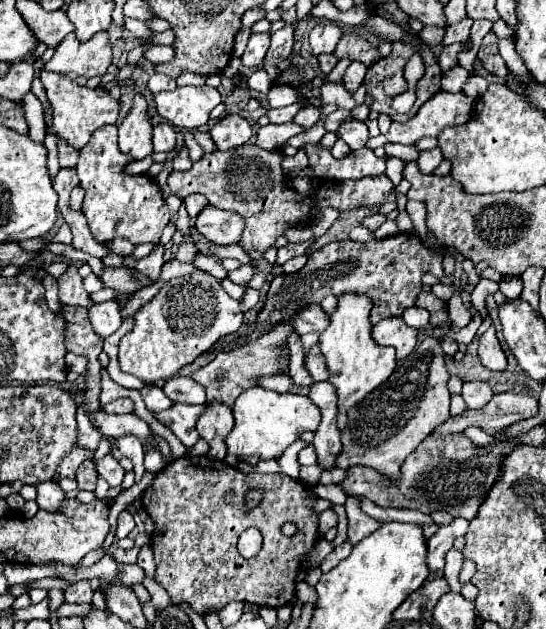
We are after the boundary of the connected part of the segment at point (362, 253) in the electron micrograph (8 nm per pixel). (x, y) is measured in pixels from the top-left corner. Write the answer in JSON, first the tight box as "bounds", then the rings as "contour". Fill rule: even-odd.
{"bounds":[259,233,443,325],"contour":[[[399,233],[395,237],[387,237],[383,241],[373,239],[369,243],[359,241],[335,241],[319,251],[315,251],[307,265],[293,275],[277,275],[269,287],[265,307],[259,313],[259,325],[271,323],[279,325],[285,319],[293,317],[301,307],[309,303],[321,303],[325,295],[341,295],[341,293],[365,293],[375,305],[371,311],[371,323],[379,323],[387,317],[401,317],[405,309],[415,305],[417,293],[421,293],[423,283],[421,277],[425,273],[439,273],[443,277],[441,267],[443,255],[427,249],[419,237],[413,233]]]}

